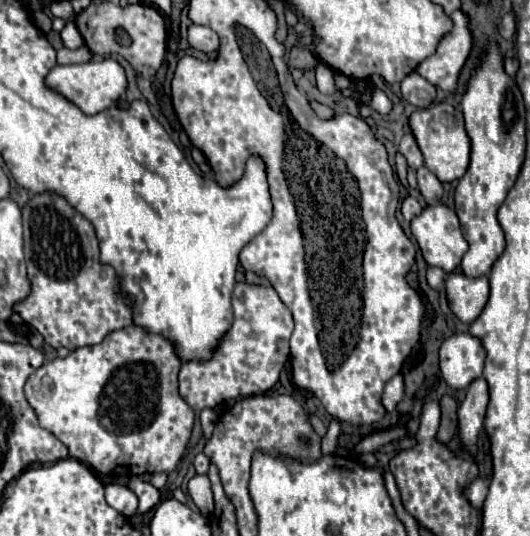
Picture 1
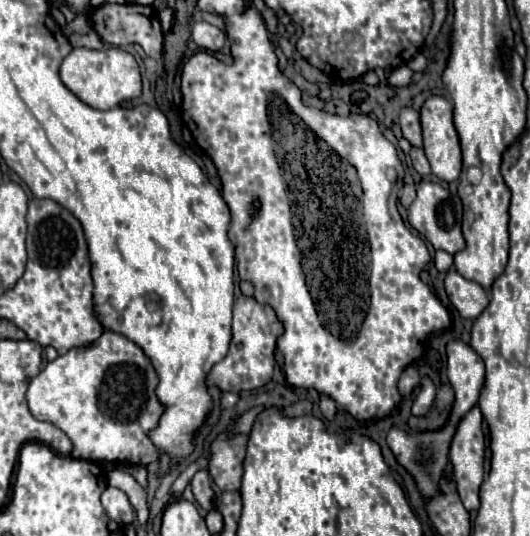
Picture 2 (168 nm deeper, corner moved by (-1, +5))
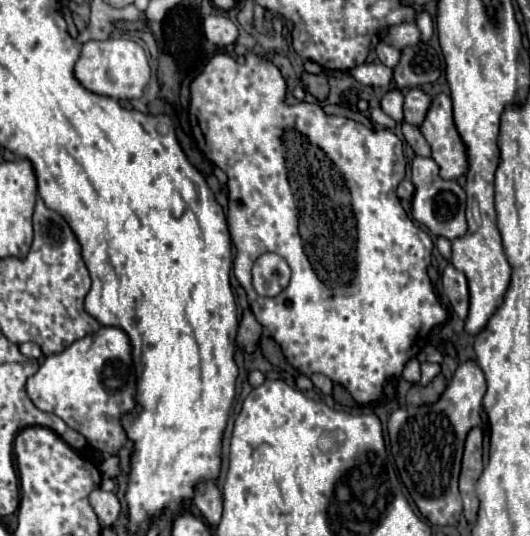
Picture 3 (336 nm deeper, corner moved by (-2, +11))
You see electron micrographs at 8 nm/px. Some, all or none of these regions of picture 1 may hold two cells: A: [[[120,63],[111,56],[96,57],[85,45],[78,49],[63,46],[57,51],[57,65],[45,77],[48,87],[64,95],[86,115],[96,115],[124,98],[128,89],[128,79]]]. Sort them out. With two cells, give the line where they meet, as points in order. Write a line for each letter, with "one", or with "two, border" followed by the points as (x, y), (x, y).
A: two, border (96, 57), (85, 62), (57, 64)

